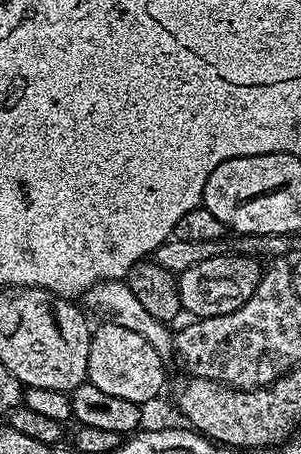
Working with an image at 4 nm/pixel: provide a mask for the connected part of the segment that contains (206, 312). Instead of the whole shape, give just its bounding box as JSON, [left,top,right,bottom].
[177,252,263,319]

